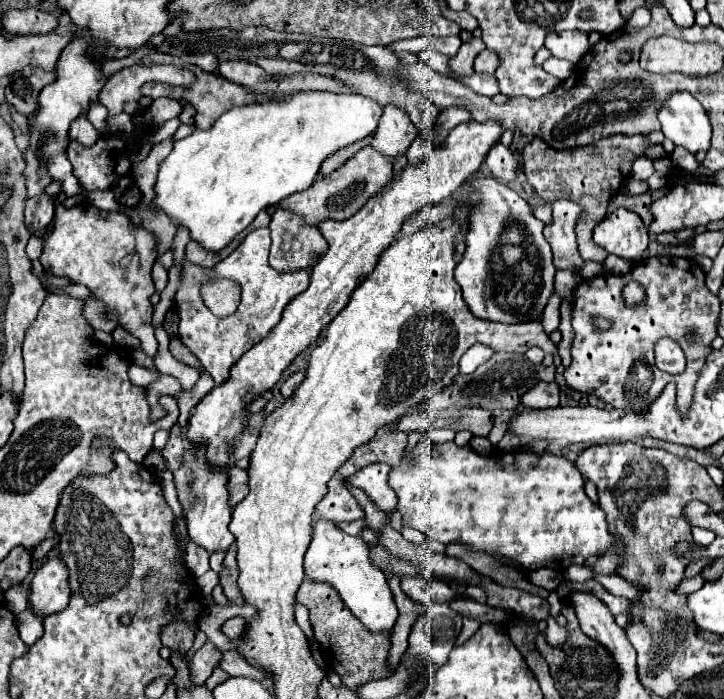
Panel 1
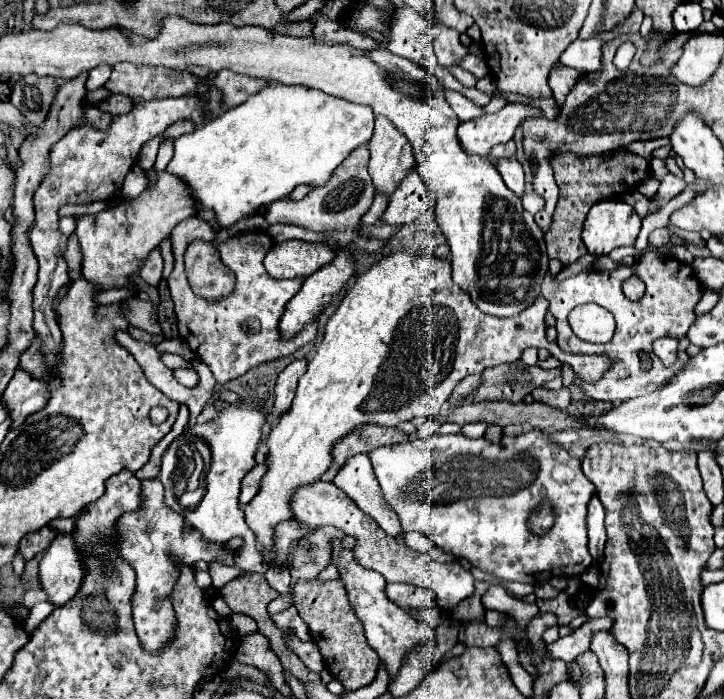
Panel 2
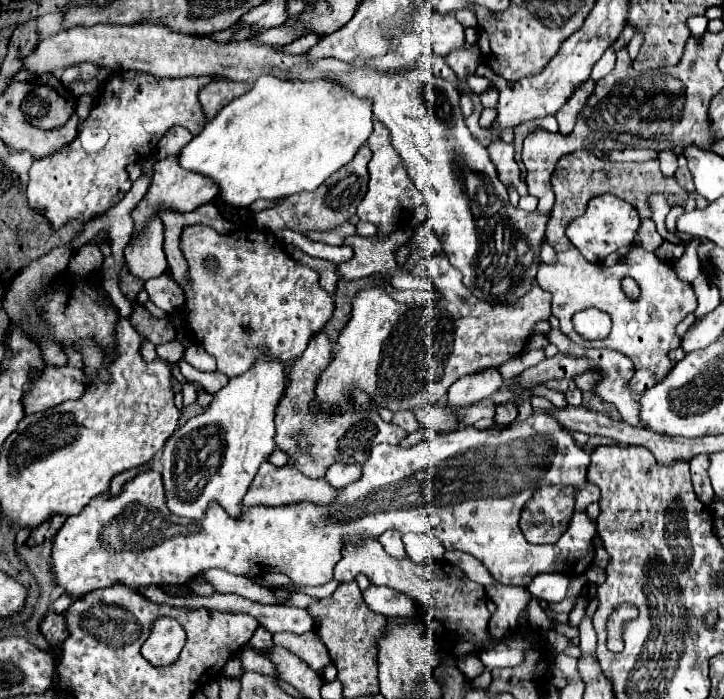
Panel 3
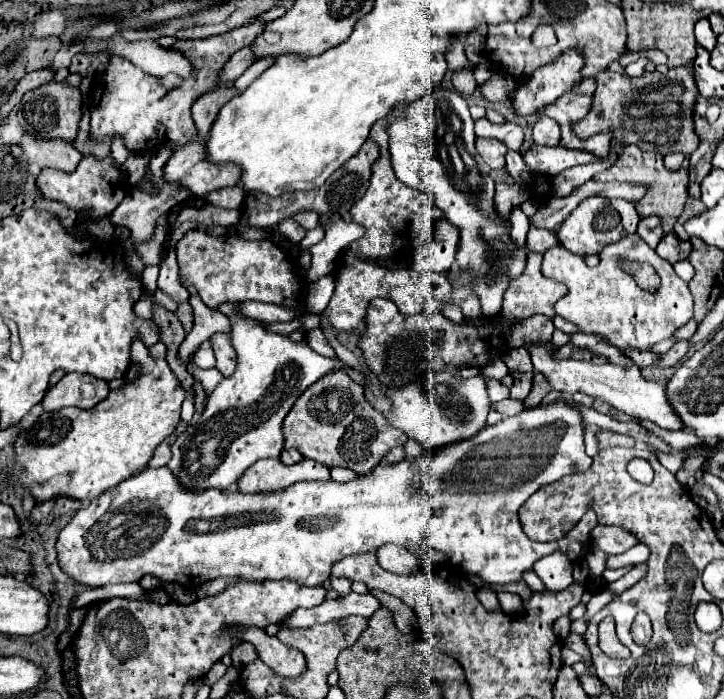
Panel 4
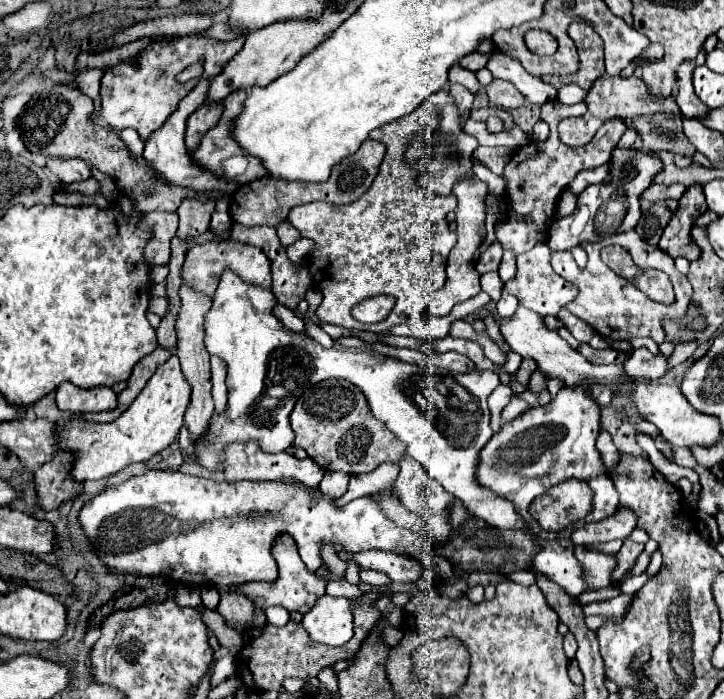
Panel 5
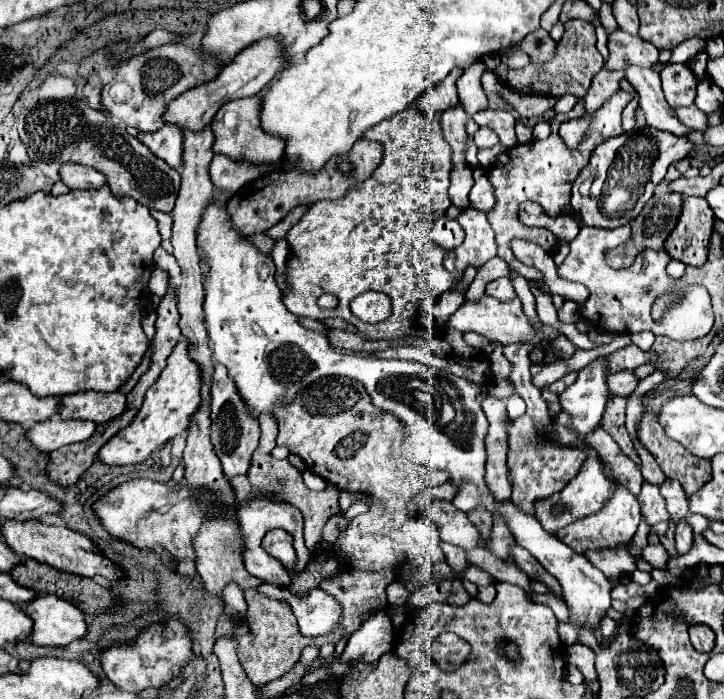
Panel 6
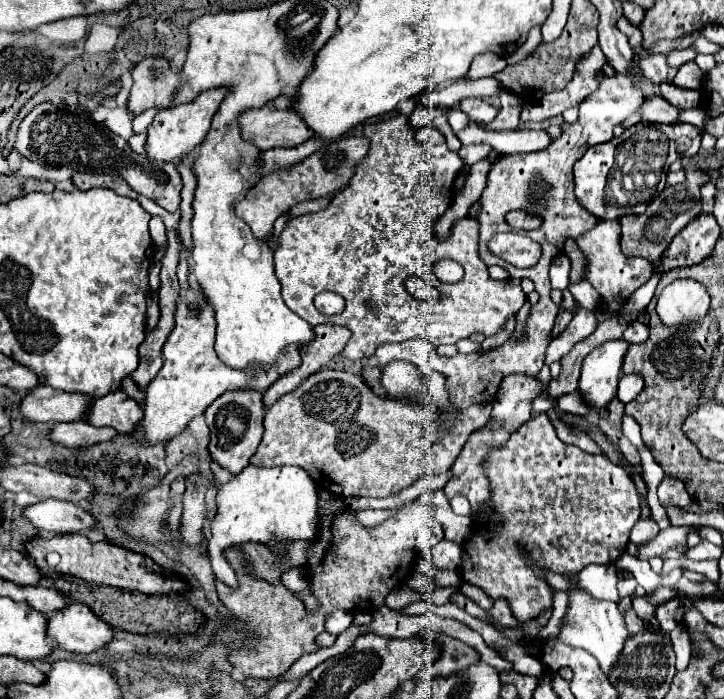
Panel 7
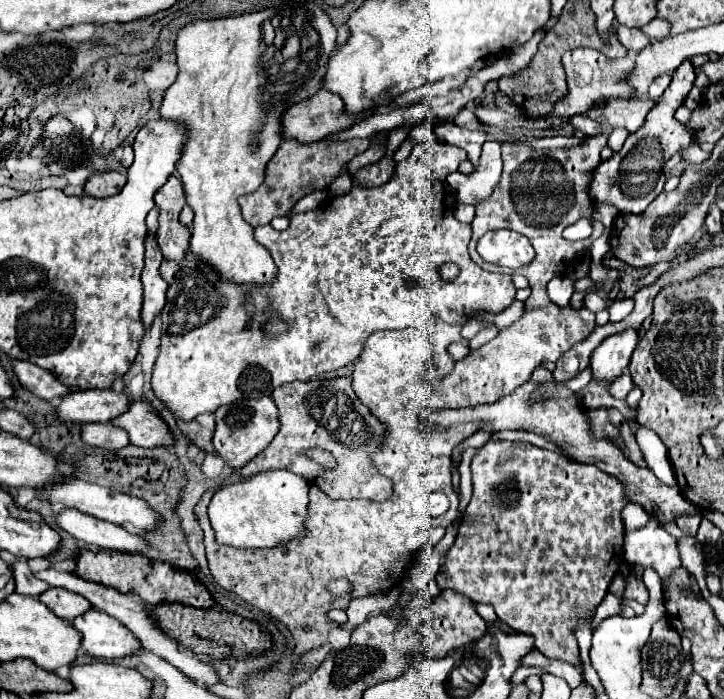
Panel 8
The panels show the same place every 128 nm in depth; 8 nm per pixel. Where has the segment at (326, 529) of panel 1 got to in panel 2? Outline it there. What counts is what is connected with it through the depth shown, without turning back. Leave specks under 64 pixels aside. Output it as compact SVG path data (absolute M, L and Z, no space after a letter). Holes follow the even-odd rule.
M334 540L334 548L332 548L332 558L338 564L340 570L340 580L346 584L346 592L350 598L350 604L356 612L356 616L362 620L364 630L366 630L366 638L368 644L376 650L376 654L380 656L390 682L392 678L398 674L398 670L404 664L404 658L414 650L414 648L434 648L436 644L436 632L424 622L418 622L410 612L406 612L404 608L392 604L386 596L384 596L384 586L386 582L382 580L382 576L378 576L378 572L374 570L366 570L360 568L354 562L354 556L350 550L342 550L340 548L340 540Z

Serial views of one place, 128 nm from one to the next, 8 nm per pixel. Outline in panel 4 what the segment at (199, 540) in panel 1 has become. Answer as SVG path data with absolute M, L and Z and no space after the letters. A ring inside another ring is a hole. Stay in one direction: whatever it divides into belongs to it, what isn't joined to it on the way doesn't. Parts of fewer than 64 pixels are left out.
M242 312L230 314L228 320L228 338L238 358L236 370L208 396L206 408L196 426L198 430L186 428L186 432L176 438L172 444L172 460L168 462L174 476L194 490L234 490L238 478L254 462L260 458L278 458L284 448L282 420L286 418L286 412L290 412L294 400L298 400L298 396L322 376L342 370L364 388L374 382L372 374L362 374L338 358L326 358L314 352L306 340L290 340L284 334L268 332L266 322L248 318ZM274 388L282 392L276 406L260 408L260 402L272 394Z

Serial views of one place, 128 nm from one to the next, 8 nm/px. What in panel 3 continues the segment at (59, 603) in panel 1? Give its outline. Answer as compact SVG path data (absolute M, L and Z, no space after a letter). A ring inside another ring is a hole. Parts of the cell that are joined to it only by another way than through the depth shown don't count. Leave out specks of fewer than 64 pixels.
M538 412L526 420L514 420L512 424L508 426L492 426L488 430L476 430L474 426L466 426L466 428L460 428L456 432L448 432L448 434L440 434L432 440L422 440L420 444L412 446L412 448L400 448L400 446L392 446L392 444L378 444L372 454L370 454L370 460L362 466L362 478L356 480L354 484L348 484L346 488L338 488L338 498L334 504L330 506L318 506L318 504L282 504L278 508L270 508L270 506L254 506L254 508L244 508L240 512L238 518L232 518L228 516L226 512L222 512L220 504L210 504L204 518L202 520L188 520L188 518L180 518L176 514L172 514L166 506L166 492L164 492L164 484L162 484L162 474L160 472L154 472L154 470L146 470L146 472L140 472L138 476L134 476L132 480L128 480L120 494L112 496L110 492L102 492L102 496L96 496L94 500L90 500L90 504L86 504L86 508L82 508L80 514L76 516L70 516L66 520L66 524L58 530L56 534L56 542L54 542L54 560L52 560L52 572L54 572L54 578L56 578L56 584L62 586L66 590L66 594L70 594L72 598L78 598L78 596L84 596L88 594L90 590L98 590L98 588L108 588L108 586L114 586L114 584L126 584L126 586L136 586L136 588L144 588L144 586L162 586L162 584L186 584L190 578L194 576L200 576L204 574L206 570L210 568L220 568L220 570L226 570L230 574L238 574L238 576L260 576L262 572L282 572L286 574L296 586L320 586L320 584L326 584L328 580L332 580L332 570L336 566L336 562L342 558L342 548L346 544L354 544L354 546L360 546L364 538L372 538L376 540L380 534L384 534L386 530L396 530L400 534L408 534L408 532L422 532L422 534L430 534L434 536L446 550L458 550L458 552L466 552L466 554L472 554L474 558L478 558L486 568L488 572L492 574L492 578L500 584L512 584L512 586L528 586L532 582L532 578L536 574L542 574L542 572L566 572L568 564L576 560L576 576L584 574L588 570L588 566L594 562L594 544L592 544L592 538L596 534L596 522L586 514L586 506L592 504L592 502L598 502L598 488L594 484L588 484L586 480L586 470L590 466L590 454L580 448L572 434L562 428L552 416L548 416L548 412ZM544 484L570 484L570 486L576 486L578 488L578 494L576 494L576 510L574 510L574 516L572 516L572 522L568 526L568 530L562 534L562 538L556 542L556 544L546 544L546 546L536 546L536 544L530 544L526 542L524 534L520 532L520 526L518 526L518 520L520 520L520 510L522 506L528 502L528 498L532 496L532 492ZM160 618L153 627L150 638L142 646L142 656L150 664L172 664L184 646L184 630L172 618Z

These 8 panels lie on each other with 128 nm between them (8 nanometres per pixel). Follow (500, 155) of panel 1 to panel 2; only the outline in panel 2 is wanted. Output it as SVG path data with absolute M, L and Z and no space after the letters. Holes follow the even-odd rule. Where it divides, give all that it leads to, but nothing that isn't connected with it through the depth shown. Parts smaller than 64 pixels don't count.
M500 158L500 160L494 160L494 166L498 168L498 172L502 174L506 186L516 194L516 196L522 196L524 192L524 172L522 172L522 166L516 158Z

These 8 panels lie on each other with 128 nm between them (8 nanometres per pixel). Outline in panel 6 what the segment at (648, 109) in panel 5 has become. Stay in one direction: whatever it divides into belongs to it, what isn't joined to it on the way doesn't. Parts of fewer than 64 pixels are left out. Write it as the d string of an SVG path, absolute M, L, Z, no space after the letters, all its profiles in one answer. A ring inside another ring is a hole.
M602 68L594 78L592 78L592 84L584 96L584 104L586 104L586 110L588 112L594 112L596 108L600 108L614 92L620 90L618 82L624 78L624 72L622 70L606 70ZM580 118L580 120L568 120L568 122L564 122L564 124L560 126L560 136L562 136L562 140L564 140L570 148L578 146L578 142L584 138L584 132L586 132L588 124L590 124L590 118Z

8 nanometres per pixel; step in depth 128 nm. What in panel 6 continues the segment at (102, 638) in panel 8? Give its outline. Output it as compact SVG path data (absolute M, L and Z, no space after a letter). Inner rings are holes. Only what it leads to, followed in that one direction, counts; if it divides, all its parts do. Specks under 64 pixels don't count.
M44 594L24 606L26 614L34 620L32 644L38 646L68 646L80 640L88 632L86 618L76 604L70 604L58 596Z

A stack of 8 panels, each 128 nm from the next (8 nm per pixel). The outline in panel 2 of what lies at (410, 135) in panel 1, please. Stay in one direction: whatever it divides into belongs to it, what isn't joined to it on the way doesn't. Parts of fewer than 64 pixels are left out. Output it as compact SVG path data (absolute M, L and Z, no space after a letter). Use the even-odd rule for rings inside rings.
M378 116L374 136L370 140L370 152L368 172L376 194L386 194L390 198L410 168L414 168L412 148L406 136L402 136L402 132L398 132L390 120Z

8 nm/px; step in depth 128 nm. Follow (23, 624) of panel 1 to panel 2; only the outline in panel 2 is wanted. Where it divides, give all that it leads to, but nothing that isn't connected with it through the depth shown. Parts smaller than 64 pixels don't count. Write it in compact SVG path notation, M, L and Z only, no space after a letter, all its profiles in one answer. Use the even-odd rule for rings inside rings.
M38 602L38 604L30 610L30 616L28 616L26 624L24 624L26 632L30 634L32 630L36 630L36 626L38 626L46 616L50 616L52 612L54 612L54 604L52 604L52 602Z

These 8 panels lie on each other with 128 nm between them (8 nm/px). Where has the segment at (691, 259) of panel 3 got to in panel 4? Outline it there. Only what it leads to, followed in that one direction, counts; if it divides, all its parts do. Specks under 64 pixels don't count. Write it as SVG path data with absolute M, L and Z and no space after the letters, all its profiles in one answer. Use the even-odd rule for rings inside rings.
M688 260L676 262L676 264L674 264L674 270L676 270L676 274L678 274L684 282L690 282L692 276L694 276L694 268L692 268L692 264L690 264Z

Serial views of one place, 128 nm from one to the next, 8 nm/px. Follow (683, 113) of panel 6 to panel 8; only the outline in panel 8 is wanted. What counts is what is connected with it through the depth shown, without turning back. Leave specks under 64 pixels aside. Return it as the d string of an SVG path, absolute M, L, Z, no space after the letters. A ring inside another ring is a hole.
M650 98L642 100L608 100L602 108L592 108L584 112L590 120L598 124L610 124L612 128L626 128L634 134L646 120L646 114L652 110L654 102Z

